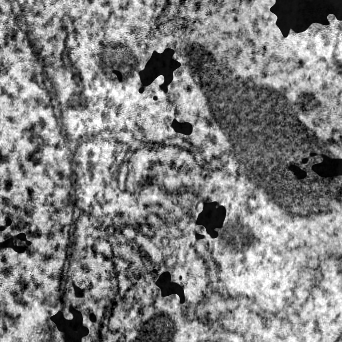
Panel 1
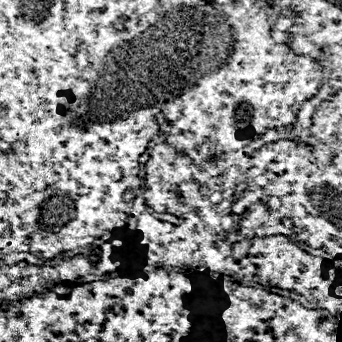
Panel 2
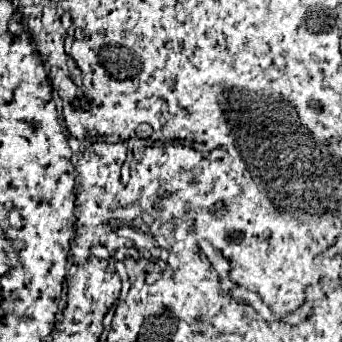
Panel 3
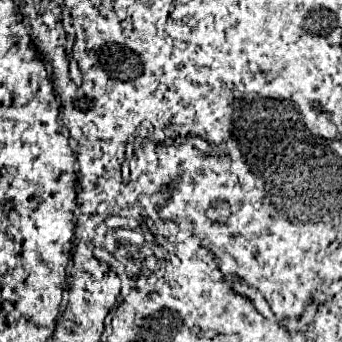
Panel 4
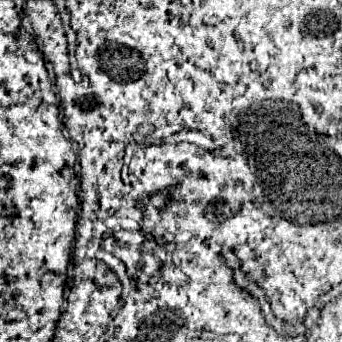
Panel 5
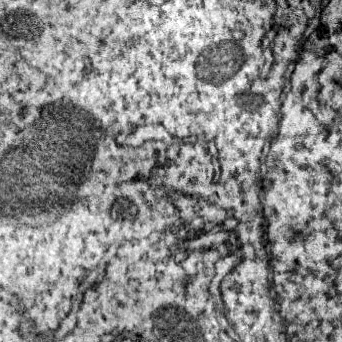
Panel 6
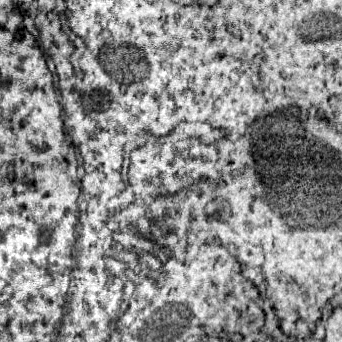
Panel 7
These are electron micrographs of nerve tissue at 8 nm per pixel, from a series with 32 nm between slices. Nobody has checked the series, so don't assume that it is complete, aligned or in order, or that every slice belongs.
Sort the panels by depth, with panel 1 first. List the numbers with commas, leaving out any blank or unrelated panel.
1, 2, 3, 4, 5, 6, 7

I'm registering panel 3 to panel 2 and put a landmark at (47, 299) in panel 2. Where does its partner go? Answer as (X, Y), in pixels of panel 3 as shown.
(30, 62)

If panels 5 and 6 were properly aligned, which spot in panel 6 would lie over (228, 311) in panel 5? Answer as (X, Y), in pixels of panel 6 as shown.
(113, 311)

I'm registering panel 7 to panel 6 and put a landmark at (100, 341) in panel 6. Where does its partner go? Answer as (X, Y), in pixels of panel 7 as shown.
(241, 341)

